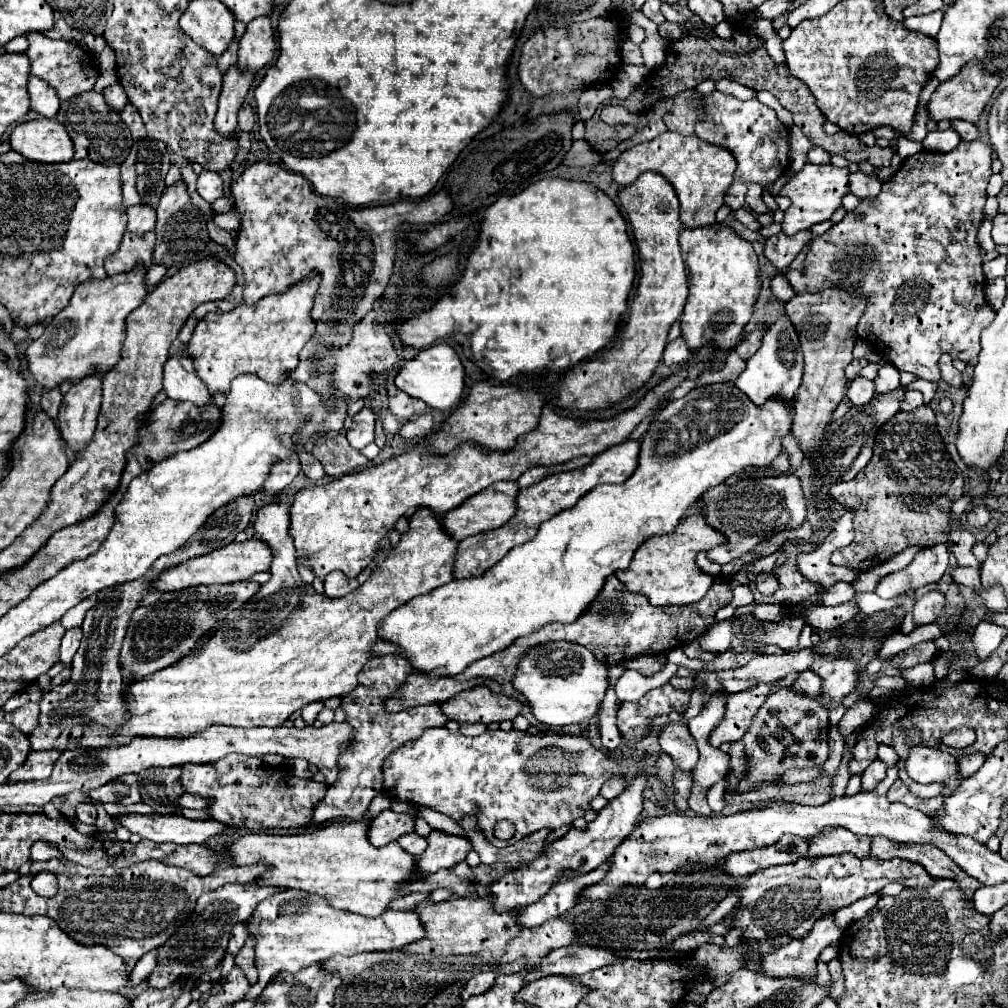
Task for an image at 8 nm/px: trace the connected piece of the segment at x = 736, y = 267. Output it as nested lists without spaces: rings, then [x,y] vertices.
[[[722,224],[682,230],[680,246],[690,274],[690,294],[678,320],[682,338],[688,342],[692,352],[714,344],[714,360],[724,360],[724,354],[728,354],[740,342],[740,334],[750,322],[760,294],[758,256],[750,242],[742,240]]]

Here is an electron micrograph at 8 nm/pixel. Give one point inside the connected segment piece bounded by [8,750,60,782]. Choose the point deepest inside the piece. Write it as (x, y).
(39, 765)

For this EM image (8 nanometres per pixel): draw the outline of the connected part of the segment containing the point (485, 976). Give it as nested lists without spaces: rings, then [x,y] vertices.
[[[482,972],[472,976],[462,990],[462,1000],[468,1000],[470,996],[476,996],[476,994],[484,994],[486,990],[492,988],[494,980],[496,980],[496,972]]]

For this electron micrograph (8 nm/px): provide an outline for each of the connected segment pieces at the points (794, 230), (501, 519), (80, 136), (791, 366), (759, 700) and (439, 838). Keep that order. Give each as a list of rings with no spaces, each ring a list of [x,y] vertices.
[[[806,164],[796,176],[784,184],[780,190],[780,196],[790,198],[790,208],[784,212],[784,222],[782,222],[782,232],[786,236],[794,236],[802,230],[808,230],[812,224],[828,220],[834,210],[842,204],[842,196],[848,192],[848,168],[836,168],[832,164]]]
[[[494,482],[492,486],[488,486],[488,490],[482,490],[480,494],[468,498],[468,502],[462,502],[456,510],[450,510],[448,514],[444,514],[440,518],[442,528],[444,528],[444,532],[448,532],[458,542],[462,542],[464,538],[468,538],[472,534],[500,528],[516,512],[516,494],[518,494],[516,482]]]
[[[84,92],[76,98],[70,98],[68,102],[62,102],[56,120],[64,124],[74,142],[74,158],[90,158],[98,164],[114,166],[122,164],[130,154],[132,134],[128,132],[128,126],[122,122],[120,114],[104,102],[104,96],[100,92]]]
[[[782,314],[764,334],[760,350],[746,360],[744,372],[736,378],[736,386],[756,404],[762,406],[768,400],[782,400],[792,404],[796,400],[796,390],[802,380],[802,350],[794,326],[788,322],[788,316]]]
[[[758,684],[752,690],[732,694],[728,698],[724,722],[720,722],[720,726],[716,726],[716,730],[712,730],[712,734],[708,738],[712,742],[712,746],[740,740],[744,736],[746,728],[750,726],[754,714],[764,704],[764,700],[770,692],[772,692],[770,684]]]
[[[432,830],[428,836],[428,848],[422,856],[416,856],[416,874],[428,876],[436,874],[442,868],[452,868],[458,862],[466,860],[466,854],[472,850],[468,838],[444,834],[440,830]]]

